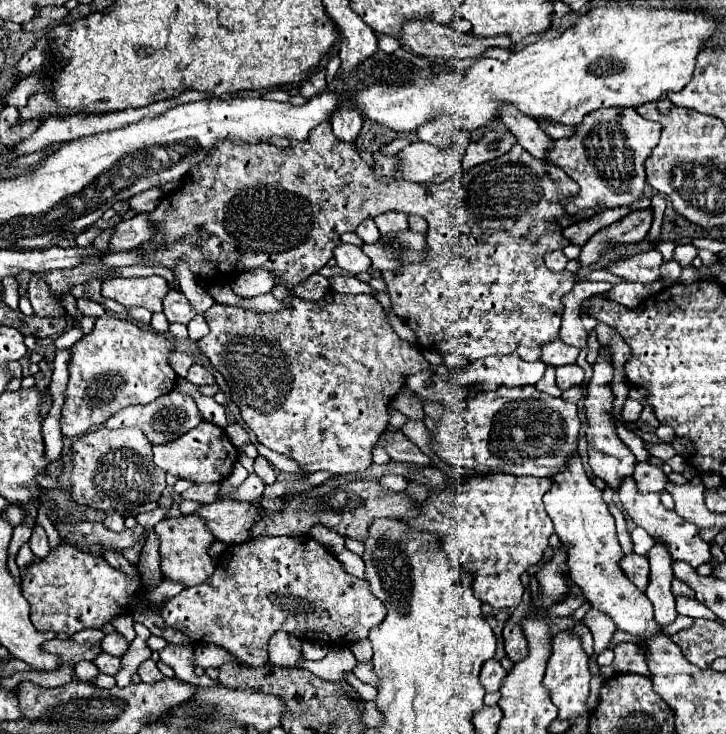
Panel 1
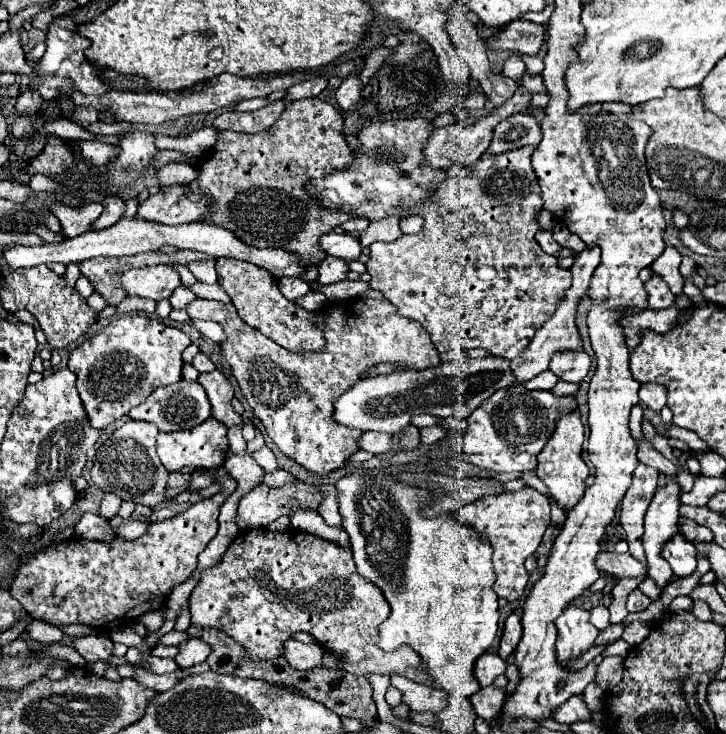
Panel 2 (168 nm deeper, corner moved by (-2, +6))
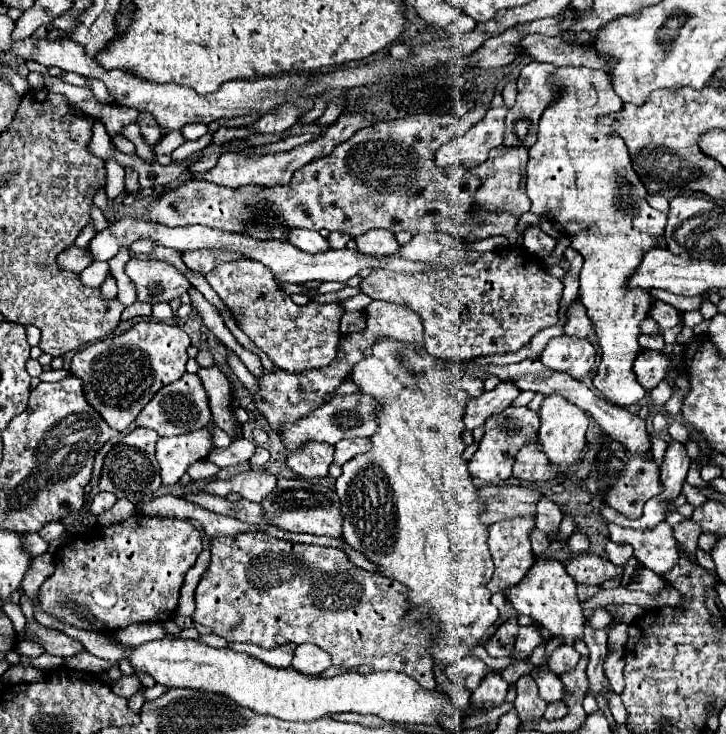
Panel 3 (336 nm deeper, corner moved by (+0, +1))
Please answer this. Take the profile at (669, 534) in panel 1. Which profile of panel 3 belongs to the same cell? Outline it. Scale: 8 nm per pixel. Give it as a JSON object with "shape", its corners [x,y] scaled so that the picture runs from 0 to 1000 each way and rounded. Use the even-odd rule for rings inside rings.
{"shape":[[[897,594],[897,605],[897,613],[901,620],[901,627],[905,631],[905,634],[910,636],[913,628],[913,619],[916,617],[920,605],[915,599],[902,594]]]}

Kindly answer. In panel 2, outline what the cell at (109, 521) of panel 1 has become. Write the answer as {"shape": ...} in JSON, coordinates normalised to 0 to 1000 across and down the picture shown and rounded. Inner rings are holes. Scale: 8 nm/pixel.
{"shape":[[[145,672],[145,677],[139,680],[139,688],[136,688],[136,702],[145,707],[153,707],[161,702],[164,688],[167,688],[167,677],[161,677],[158,672]]]}

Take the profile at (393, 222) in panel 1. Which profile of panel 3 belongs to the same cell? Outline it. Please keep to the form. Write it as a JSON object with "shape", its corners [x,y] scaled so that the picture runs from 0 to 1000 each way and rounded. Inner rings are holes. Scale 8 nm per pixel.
{"shape":[[[508,313],[497,322],[489,324],[492,330],[492,341],[500,346],[517,346],[517,349],[536,349],[544,346],[550,332],[544,327],[544,319],[536,313]]]}

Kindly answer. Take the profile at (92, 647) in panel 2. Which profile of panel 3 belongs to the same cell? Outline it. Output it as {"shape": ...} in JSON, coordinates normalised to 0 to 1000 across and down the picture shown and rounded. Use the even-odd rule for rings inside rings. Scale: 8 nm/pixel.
{"shape":[[[51,847],[37,850],[34,861],[37,861],[40,872],[54,872],[59,877],[62,888],[73,891],[73,894],[95,896],[95,894],[103,894],[109,888],[117,888],[117,880],[109,872],[101,872],[101,869],[90,866],[87,861],[81,861],[81,858],[62,856],[62,853],[51,850]]]}

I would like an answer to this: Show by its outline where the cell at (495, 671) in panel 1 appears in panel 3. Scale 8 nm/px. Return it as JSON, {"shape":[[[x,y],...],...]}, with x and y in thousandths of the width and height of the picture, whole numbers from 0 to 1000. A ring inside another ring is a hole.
{"shape":[[[640,894],[616,910],[618,926],[640,935],[646,943],[652,943],[665,929],[665,924],[674,921],[676,916],[679,913],[657,894]]]}

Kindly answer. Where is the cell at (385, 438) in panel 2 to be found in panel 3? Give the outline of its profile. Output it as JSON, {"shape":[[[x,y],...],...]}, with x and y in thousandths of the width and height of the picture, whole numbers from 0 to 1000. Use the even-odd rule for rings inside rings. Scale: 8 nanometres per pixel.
{"shape":[[[489,597],[489,599],[475,599],[461,605],[461,629],[475,632],[481,624],[508,613],[508,597]]]}

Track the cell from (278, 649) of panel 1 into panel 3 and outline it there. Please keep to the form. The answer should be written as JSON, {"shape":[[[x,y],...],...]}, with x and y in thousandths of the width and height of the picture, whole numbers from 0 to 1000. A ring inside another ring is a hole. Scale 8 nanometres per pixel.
{"shape":[[[415,877],[406,883],[406,894],[401,902],[404,913],[423,918],[423,921],[439,921],[453,907],[456,907],[456,896],[448,886],[431,877]]]}

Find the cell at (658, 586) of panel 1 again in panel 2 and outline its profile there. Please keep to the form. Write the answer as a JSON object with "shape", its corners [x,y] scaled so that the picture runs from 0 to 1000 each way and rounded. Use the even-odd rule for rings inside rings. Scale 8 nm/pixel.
{"shape":[[[933,653],[905,663],[902,677],[888,699],[888,729],[886,745],[894,767],[894,786],[916,797],[924,789],[924,772],[908,759],[913,740],[935,726],[935,688],[938,688],[938,661]]]}

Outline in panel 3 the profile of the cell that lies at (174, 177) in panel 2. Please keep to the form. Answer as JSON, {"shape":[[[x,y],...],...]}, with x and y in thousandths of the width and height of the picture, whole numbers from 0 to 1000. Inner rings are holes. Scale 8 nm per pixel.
{"shape":[[[470,155],[467,158],[467,166],[456,169],[448,174],[448,183],[431,193],[423,193],[423,196],[415,196],[398,207],[382,207],[382,210],[362,210],[362,213],[332,213],[332,210],[304,210],[296,229],[291,229],[288,234],[282,237],[263,237],[266,243],[271,245],[285,245],[285,248],[293,248],[293,251],[302,251],[302,253],[315,253],[315,256],[332,256],[332,253],[340,253],[340,251],[354,251],[354,253],[379,253],[379,251],[398,251],[401,240],[406,232],[417,229],[420,223],[437,218],[437,215],[445,215],[450,210],[459,207],[459,202],[470,193],[475,193],[481,185],[486,185],[486,180],[503,174],[503,172],[511,172],[514,163],[511,158],[497,158],[497,155]]]}

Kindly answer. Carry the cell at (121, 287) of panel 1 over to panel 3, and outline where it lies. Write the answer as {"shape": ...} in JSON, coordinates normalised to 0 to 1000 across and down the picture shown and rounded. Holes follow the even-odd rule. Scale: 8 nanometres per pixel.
{"shape":[[[180,351],[172,362],[172,373],[189,395],[189,409],[205,414],[236,411],[238,406],[255,401],[263,390],[241,362],[219,354]]]}

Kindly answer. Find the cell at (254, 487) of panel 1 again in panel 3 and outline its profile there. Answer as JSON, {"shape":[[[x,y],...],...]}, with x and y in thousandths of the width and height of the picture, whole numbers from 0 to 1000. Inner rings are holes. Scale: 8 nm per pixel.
{"shape":[[[186,698],[172,711],[131,719],[105,732],[103,738],[87,744],[76,755],[76,782],[56,796],[48,823],[81,847],[103,856],[112,856],[109,831],[123,831],[128,842],[134,842],[134,853],[145,853],[145,861],[158,861],[191,847],[227,847],[238,842],[255,782],[280,749],[280,725],[274,717],[258,708],[205,706],[194,698]]]}

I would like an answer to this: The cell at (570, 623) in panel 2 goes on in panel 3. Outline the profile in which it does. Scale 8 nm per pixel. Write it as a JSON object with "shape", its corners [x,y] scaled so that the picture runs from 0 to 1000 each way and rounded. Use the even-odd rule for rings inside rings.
{"shape":[[[742,760],[731,771],[731,777],[723,782],[723,787],[696,809],[707,820],[707,828],[712,831],[712,837],[737,842],[759,861],[759,866],[773,869],[775,877],[781,880],[789,880],[795,872],[803,872],[803,861],[806,861],[806,839],[803,839],[803,828],[795,815],[792,798],[795,798],[792,790],[781,782],[773,766]]]}

